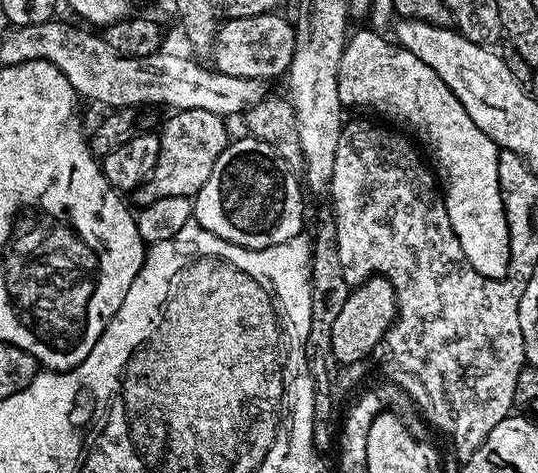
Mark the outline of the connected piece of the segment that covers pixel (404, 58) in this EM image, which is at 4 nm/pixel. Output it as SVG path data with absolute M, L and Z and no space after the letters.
M364 27L360 33L352 32L348 36L339 64L337 95L344 107L351 108L352 105L355 109L368 109L369 112L376 113L376 115L371 114L376 118L386 119L388 122L396 121L396 123L391 123L396 126L404 125L404 127L399 126L404 130L412 129L412 131L407 131L414 134L418 144L426 150L429 157L429 152L431 152L430 160L441 182L441 203L447 208L449 223L457 235L457 243L461 243L461 251L465 259L469 259L471 266L481 275L499 281L502 277L506 277L507 268L511 266L507 212L503 206L503 196L499 186L500 148L495 145L489 135L485 135L485 132L473 123L465 107L457 99L457 95L445 85L441 76L437 75L433 68L403 49L394 40L386 41L387 39L384 34L374 32L367 27Z

